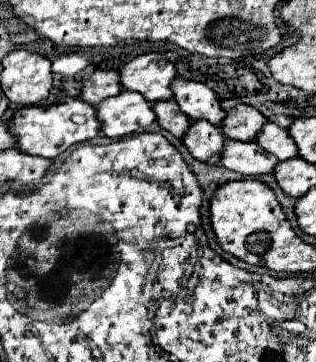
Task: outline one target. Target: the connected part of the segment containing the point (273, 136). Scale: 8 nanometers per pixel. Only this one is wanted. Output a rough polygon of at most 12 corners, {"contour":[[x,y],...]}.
{"contour":[[268,122],[256,142],[278,160],[296,158],[288,130]]}

